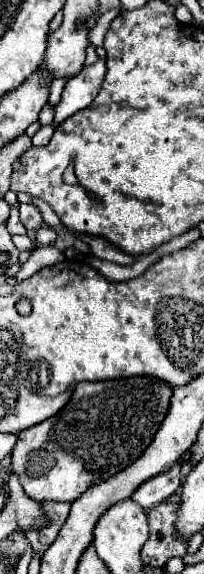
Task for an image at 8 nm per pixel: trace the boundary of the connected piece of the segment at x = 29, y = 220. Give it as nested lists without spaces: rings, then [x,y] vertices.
[[[19,205],[21,211],[21,223],[29,229],[29,231],[37,231],[39,227],[43,227],[43,217],[39,213],[39,209],[35,205]]]

